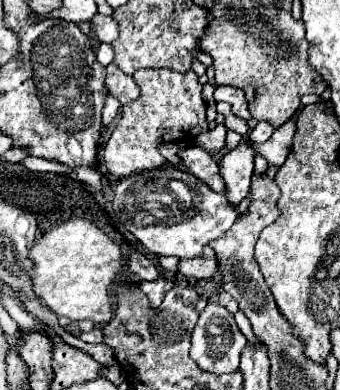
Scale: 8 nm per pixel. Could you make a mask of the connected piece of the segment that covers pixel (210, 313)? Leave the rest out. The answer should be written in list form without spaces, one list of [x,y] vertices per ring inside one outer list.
[[[208,302],[208,306],[204,308],[204,312],[200,314],[194,330],[192,330],[192,348],[190,348],[190,356],[196,360],[196,364],[202,370],[214,372],[214,374],[224,374],[224,372],[232,372],[238,370],[240,364],[240,354],[246,346],[246,336],[240,332],[234,314],[230,314],[222,304],[218,302]]]

